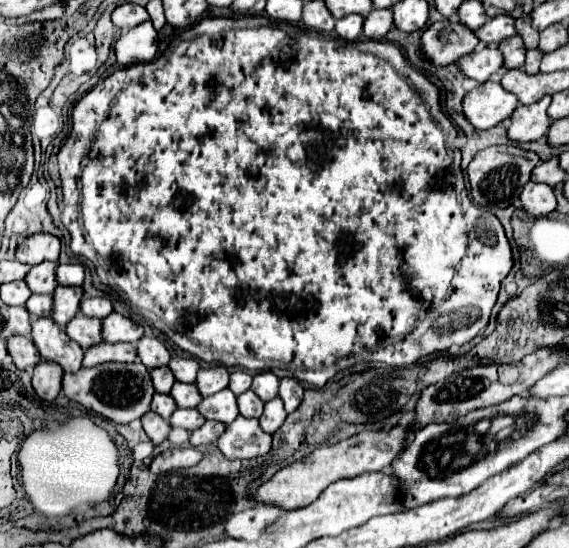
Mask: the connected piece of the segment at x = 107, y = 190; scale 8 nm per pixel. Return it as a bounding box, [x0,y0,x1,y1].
[58,18,514,388]

